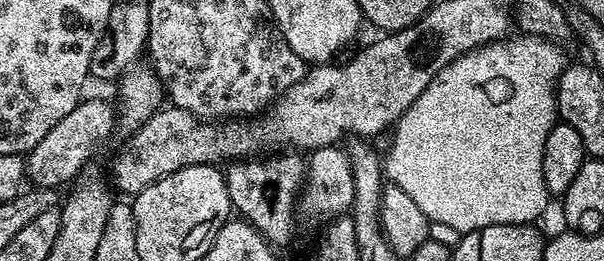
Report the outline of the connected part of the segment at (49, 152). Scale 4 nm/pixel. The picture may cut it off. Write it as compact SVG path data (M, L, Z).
M88 98L79 101L78 106L72 108L72 112L68 112L68 116L64 116L64 120L60 120L60 124L56 124L56 128L52 128L48 136L25 155L25 173L34 181L31 183L35 187L59 188L65 182L73 183L83 171L82 164L89 158L90 149L109 132L112 122L109 104L98 98Z

